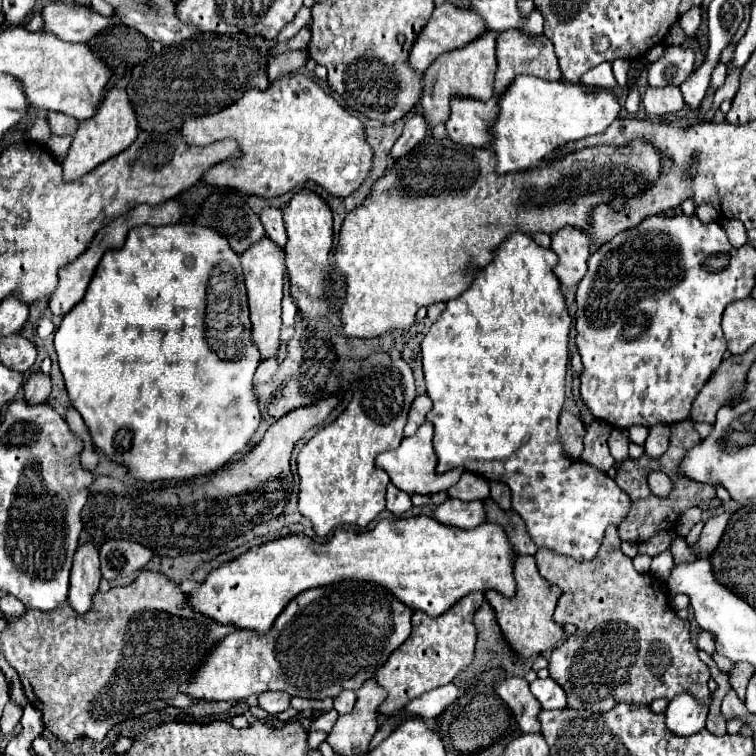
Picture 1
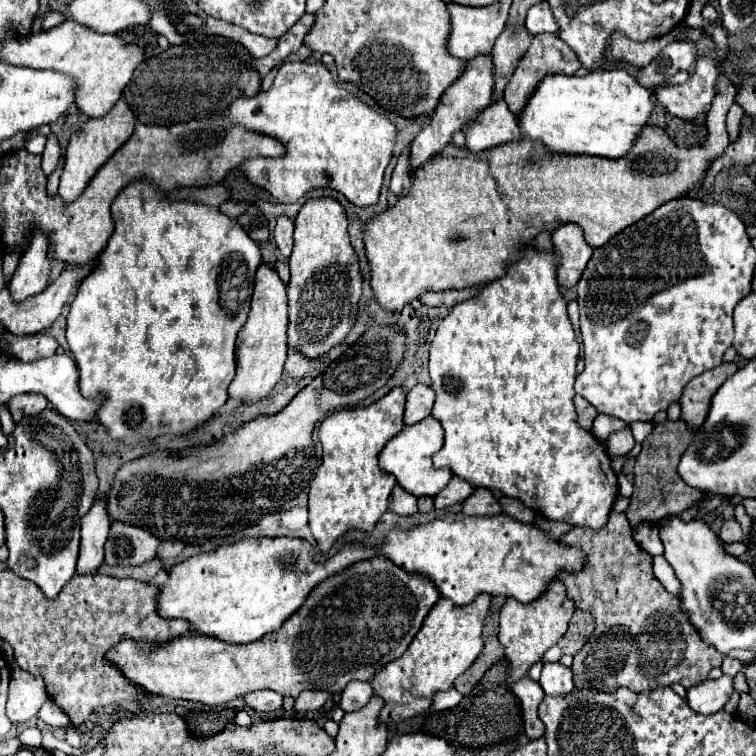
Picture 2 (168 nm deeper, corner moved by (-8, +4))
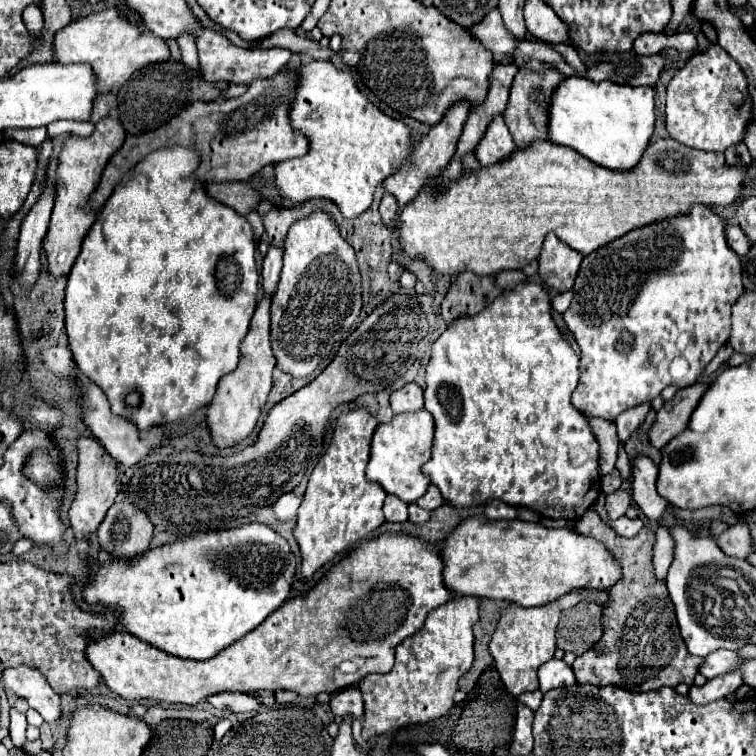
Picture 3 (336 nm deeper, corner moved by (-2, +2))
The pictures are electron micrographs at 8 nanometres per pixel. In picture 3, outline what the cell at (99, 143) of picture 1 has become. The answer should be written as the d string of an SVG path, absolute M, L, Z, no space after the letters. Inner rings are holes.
M106 116L96 124L96 130L92 132L92 136L84 138L84 136L70 134L64 140L62 152L58 158L58 168L56 168L56 198L54 198L52 220L42 246L48 256L48 270L54 278L68 274L76 262L84 236L96 222L96 214L88 208L88 196L90 192L94 192L104 166L108 164L110 156L122 146L124 138L126 138L124 126L118 120Z

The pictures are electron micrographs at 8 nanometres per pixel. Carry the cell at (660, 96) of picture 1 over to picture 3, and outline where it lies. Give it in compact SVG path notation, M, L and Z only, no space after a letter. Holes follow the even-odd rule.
M710 46L702 54L694 54L672 78L668 84L668 98L666 98L666 130L670 136L690 148L710 150L710 152L724 152L728 146L738 144L744 138L746 124L752 120L752 100L746 94L746 76L738 68L738 64L718 46Z

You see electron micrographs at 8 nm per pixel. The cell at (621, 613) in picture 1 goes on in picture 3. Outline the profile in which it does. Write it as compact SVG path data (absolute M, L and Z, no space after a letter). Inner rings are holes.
M592 508L586 516L576 520L574 528L578 534L604 542L606 550L620 562L622 568L622 578L608 590L608 602L602 606L602 638L572 664L576 682L594 686L614 684L630 692L648 692L662 686L674 688L678 684L692 686L702 658L688 654L666 584L654 578L654 532L646 526L638 536L624 538L616 534Z

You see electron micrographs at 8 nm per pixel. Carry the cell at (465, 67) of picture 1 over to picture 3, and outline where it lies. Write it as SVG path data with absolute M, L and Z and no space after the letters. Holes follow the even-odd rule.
M460 100L460 102L452 104L452 106L448 108L448 112L444 114L444 118L442 118L438 124L434 124L434 126L430 128L430 132L412 148L410 160L408 160L406 164L402 164L402 168L398 168L398 172L394 172L392 176L388 176L388 178L384 180L386 190L388 190L392 196L396 196L396 200L398 200L398 204L400 204L400 210L402 210L408 202L414 200L414 196L422 190L422 186L424 186L424 182L426 182L428 176L436 176L436 174L442 172L442 170L446 168L446 164L450 162L450 158L452 158L454 152L456 152L456 144L458 144L458 140L460 140L462 128L464 128L464 122L466 122L466 116L468 116L468 108L470 108L468 100Z

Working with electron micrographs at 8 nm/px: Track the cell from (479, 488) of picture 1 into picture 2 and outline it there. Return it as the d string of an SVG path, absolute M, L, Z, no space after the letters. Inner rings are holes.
M454 478L446 484L446 488L442 488L436 496L434 496L434 508L446 508L458 502L464 502L470 494L474 492L474 486L470 486L466 480L462 478Z

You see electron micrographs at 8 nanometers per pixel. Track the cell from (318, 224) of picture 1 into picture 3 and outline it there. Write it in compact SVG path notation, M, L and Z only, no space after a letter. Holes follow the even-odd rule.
M318 210L306 218L296 220L284 238L284 268L278 288L272 298L272 350L278 368L294 378L310 376L324 360L332 360L338 346L352 334L356 318L362 308L360 272L356 266L354 248L340 236L336 222L330 214Z

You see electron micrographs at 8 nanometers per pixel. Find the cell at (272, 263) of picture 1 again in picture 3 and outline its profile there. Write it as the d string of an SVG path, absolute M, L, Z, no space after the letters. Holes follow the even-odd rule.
M264 294L260 298L260 302L256 304L254 316L250 320L248 336L244 336L244 340L240 344L238 368L220 380L220 384L216 388L216 396L208 406L206 420L208 420L210 434L212 434L214 442L222 448L234 446L236 442L240 442L242 438L246 438L252 432L252 428L258 420L258 414L270 394L272 372L276 366L276 358L274 358L272 346L270 346L270 304L272 304L270 294Z

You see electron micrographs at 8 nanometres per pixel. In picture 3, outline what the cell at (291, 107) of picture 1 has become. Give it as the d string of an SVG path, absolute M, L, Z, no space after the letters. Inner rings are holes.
M312 60L298 68L296 94L290 104L290 122L296 132L302 132L308 140L308 152L302 158L284 160L274 164L274 178L280 196L292 202L304 202L310 198L328 198L338 204L344 218L358 218L372 204L376 186L396 172L410 156L410 130L400 120L382 114L354 84L352 72L336 68L332 62Z

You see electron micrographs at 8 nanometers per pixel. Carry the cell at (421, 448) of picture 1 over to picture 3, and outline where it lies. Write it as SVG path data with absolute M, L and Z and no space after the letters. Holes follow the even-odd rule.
M426 410L400 414L400 416L394 416L388 424L380 424L372 438L372 452L366 468L366 478L382 484L382 488L388 494L398 496L408 504L416 502L430 486L428 476L424 476L420 468L430 458L432 438L434 438L434 418Z

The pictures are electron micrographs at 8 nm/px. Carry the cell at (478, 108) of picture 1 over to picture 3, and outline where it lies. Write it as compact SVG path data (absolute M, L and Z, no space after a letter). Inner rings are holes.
M494 116L494 120L486 128L482 140L474 148L474 156L478 158L478 162L482 166L490 166L490 164L500 162L506 156L510 156L514 148L516 148L514 140L512 140L512 134L508 132L506 124L504 124L504 118Z

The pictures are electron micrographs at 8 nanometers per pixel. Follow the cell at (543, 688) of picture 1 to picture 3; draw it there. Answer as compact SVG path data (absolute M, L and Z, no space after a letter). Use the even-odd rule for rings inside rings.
M556 658L548 660L538 668L538 680L540 680L542 692L548 692L552 688L572 686L576 682L572 668L564 660L556 660Z

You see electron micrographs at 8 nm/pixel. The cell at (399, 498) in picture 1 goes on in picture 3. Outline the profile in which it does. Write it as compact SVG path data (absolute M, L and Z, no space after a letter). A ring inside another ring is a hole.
M388 494L384 502L384 514L388 522L406 522L408 520L408 504L402 502L398 496Z

